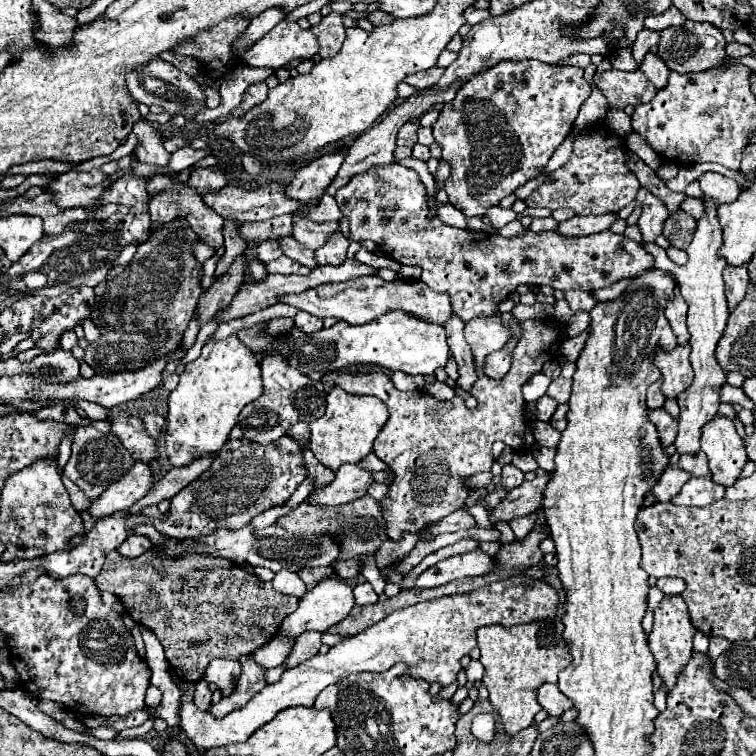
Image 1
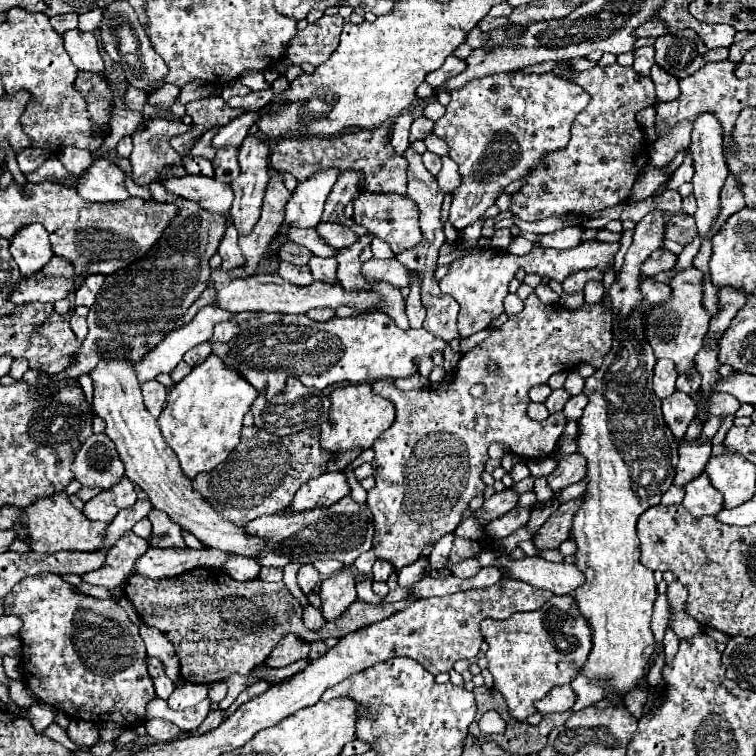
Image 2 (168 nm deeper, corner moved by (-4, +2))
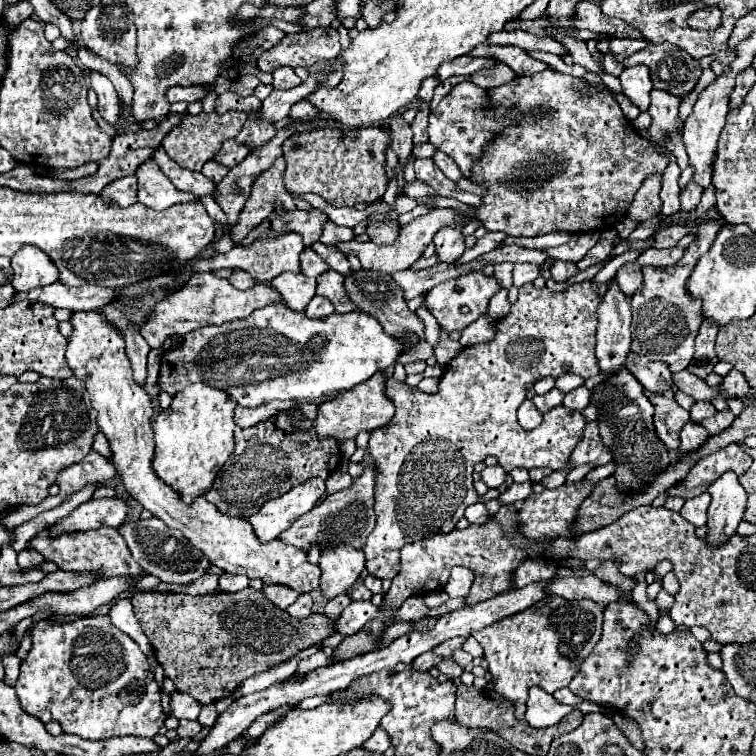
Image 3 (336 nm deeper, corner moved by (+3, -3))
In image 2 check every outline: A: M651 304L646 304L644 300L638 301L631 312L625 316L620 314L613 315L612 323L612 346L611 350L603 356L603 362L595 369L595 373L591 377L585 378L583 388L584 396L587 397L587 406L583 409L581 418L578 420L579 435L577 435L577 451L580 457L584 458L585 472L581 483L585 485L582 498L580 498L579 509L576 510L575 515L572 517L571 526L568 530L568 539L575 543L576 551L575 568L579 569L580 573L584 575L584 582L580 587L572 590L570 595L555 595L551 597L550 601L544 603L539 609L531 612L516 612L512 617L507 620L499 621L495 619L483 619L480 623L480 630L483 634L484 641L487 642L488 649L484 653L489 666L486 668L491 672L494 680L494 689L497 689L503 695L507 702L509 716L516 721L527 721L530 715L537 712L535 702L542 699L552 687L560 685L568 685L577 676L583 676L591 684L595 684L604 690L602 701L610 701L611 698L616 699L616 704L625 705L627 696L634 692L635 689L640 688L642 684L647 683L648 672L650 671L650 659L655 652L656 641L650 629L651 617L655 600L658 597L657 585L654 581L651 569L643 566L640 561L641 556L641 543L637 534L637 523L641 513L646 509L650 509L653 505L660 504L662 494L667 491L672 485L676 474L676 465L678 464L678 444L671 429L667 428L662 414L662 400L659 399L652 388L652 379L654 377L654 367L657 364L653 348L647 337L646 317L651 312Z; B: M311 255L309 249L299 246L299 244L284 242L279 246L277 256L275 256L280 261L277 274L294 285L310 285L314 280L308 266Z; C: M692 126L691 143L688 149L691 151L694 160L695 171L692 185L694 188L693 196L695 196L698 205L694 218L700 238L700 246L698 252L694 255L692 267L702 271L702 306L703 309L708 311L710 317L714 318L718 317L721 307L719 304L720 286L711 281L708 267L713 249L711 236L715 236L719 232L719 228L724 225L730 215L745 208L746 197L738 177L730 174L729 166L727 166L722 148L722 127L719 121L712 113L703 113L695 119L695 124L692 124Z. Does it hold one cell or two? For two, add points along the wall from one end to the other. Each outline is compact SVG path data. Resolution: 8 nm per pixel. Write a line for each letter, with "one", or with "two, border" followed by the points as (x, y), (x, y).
A: two, border (570, 595), (576, 610), (587, 625), (591, 642), (590, 651), (578, 671), (578, 675)
B: two, border (280, 262), (282, 260), (299, 265), (307, 264)
C: two, border (729, 173), (721, 187), (721, 211), (717, 216), (717, 222), (711, 232), (712, 235)

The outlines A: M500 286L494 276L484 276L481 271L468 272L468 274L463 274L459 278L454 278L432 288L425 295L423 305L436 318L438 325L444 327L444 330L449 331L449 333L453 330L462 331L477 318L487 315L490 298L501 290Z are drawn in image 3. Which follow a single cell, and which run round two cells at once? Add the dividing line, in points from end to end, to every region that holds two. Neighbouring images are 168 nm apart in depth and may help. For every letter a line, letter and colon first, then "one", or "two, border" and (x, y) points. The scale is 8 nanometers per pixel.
A: one

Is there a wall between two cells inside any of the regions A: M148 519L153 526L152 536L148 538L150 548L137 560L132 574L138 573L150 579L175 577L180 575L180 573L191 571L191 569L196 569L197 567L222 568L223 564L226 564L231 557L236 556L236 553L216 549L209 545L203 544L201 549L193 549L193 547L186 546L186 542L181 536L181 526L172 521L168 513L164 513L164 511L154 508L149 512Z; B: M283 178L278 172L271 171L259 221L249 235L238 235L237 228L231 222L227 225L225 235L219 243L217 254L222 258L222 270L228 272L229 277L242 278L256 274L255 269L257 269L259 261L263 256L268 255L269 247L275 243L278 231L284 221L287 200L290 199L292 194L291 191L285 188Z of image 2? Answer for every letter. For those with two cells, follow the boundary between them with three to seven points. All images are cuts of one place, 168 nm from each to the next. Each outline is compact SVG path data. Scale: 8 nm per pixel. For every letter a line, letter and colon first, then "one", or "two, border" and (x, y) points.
A: two, border (150, 547), (168, 546), (186, 547)
B: two, border (238, 235), (237, 243), (243, 255), (243, 261), (228, 272)

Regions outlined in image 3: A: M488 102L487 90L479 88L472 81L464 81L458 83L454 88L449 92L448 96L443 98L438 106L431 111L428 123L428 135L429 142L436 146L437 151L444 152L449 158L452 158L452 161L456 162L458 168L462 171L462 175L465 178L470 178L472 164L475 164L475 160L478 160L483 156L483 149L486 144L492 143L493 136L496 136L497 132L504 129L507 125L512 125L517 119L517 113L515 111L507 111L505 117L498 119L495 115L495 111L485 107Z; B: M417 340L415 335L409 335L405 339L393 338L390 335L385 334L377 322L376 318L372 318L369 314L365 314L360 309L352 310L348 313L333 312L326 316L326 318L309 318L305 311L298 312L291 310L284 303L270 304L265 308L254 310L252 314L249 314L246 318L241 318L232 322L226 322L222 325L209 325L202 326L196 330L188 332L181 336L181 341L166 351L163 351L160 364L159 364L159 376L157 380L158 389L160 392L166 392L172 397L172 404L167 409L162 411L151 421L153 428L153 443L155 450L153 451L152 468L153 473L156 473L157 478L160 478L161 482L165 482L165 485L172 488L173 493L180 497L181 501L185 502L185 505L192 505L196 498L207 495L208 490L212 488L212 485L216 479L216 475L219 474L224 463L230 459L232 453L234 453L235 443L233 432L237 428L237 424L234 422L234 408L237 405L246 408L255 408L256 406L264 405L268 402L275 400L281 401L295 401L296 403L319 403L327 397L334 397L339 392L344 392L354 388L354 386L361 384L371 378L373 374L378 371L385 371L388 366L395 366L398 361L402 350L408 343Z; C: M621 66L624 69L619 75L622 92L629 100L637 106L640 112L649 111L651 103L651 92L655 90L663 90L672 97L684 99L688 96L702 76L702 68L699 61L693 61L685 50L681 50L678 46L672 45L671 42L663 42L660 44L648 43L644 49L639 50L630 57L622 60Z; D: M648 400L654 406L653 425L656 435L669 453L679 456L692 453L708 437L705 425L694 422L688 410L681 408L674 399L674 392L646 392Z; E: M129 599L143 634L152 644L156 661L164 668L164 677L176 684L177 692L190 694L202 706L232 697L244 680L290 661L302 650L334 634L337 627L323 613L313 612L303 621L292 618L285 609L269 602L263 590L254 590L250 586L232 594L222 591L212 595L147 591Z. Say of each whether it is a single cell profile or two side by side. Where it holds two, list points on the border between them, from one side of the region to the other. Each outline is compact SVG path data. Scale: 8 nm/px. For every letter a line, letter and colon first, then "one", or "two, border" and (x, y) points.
A: one
B: two, border (172, 399), (189, 384), (202, 382), (222, 390), (236, 405)
C: two, border (625, 69), (636, 64), (645, 65), (648, 69), (653, 88)
D: two, border (690, 418), (679, 431), (680, 444), (676, 454)
E: one

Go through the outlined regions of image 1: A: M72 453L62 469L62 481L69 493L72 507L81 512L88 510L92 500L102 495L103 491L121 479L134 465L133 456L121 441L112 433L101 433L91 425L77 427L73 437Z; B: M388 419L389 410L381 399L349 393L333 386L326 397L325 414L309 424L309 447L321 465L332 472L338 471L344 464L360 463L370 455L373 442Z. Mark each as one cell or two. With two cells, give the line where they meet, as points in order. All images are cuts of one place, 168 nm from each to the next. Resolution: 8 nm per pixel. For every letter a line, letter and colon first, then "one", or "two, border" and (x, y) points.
A: two, border (62, 474), (77, 487), (91, 500)
B: one

